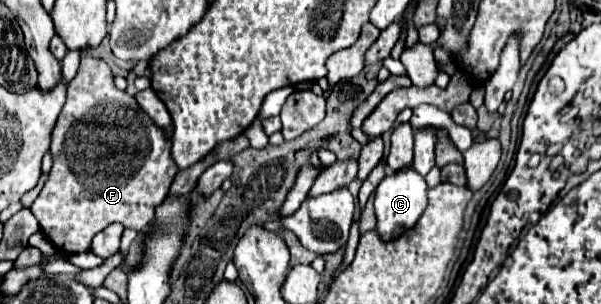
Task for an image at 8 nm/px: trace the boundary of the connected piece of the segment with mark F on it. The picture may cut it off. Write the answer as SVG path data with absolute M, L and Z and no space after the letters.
M84 56L78 74L68 86L66 104L52 132L50 150L54 156L54 166L50 170L46 186L42 188L30 210L50 242L54 242L54 246L66 254L88 252L94 234L114 222L142 230L154 218L154 210L164 202L170 184L178 172L178 166L170 156L170 148L170 138L160 126L150 120L136 98L114 86L110 66L100 58Z

